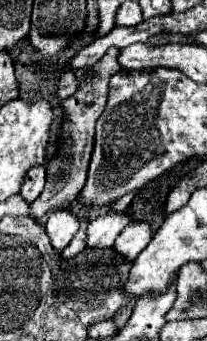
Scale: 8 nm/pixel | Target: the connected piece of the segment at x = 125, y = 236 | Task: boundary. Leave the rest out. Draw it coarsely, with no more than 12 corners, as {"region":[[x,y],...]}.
{"region":[[136,221],[118,235],[114,249],[130,261],[150,243],[152,229]]}

